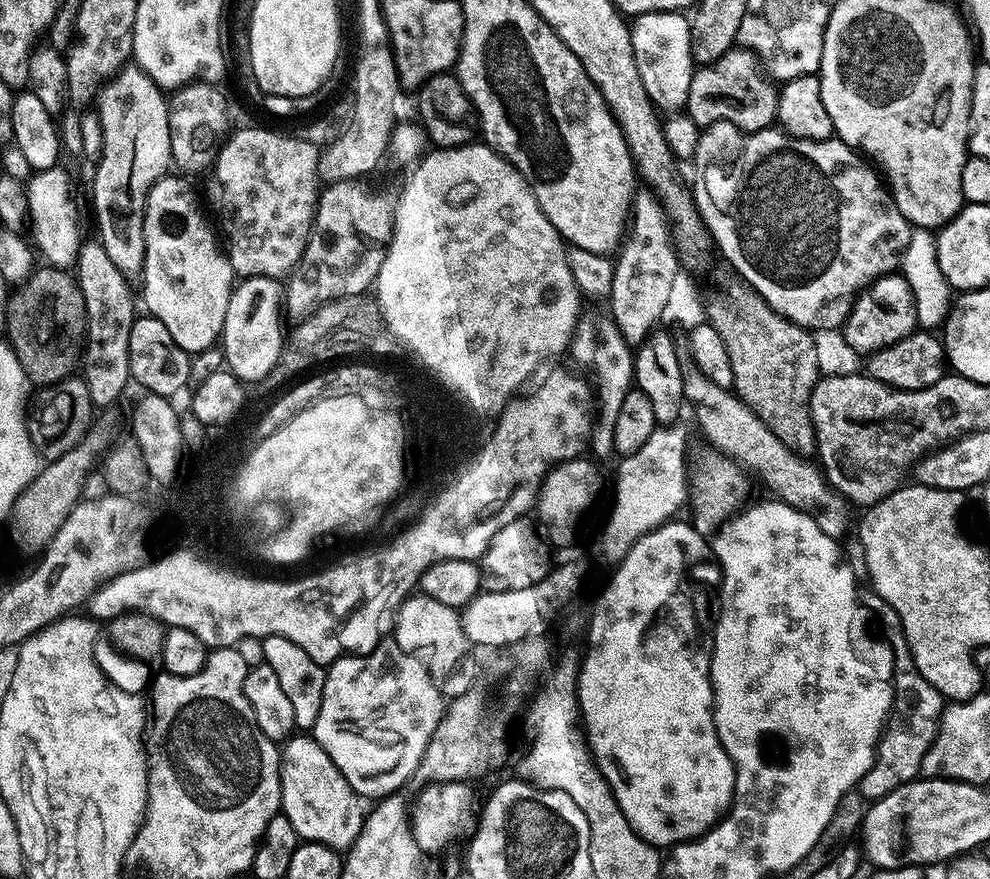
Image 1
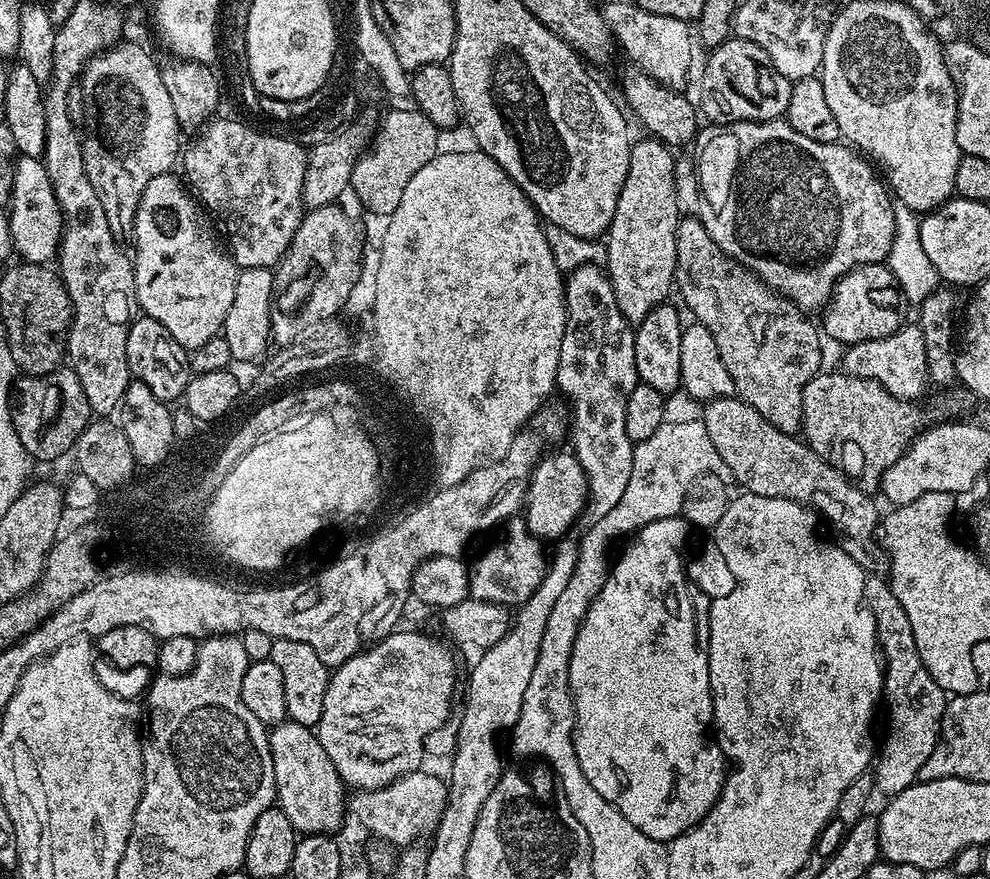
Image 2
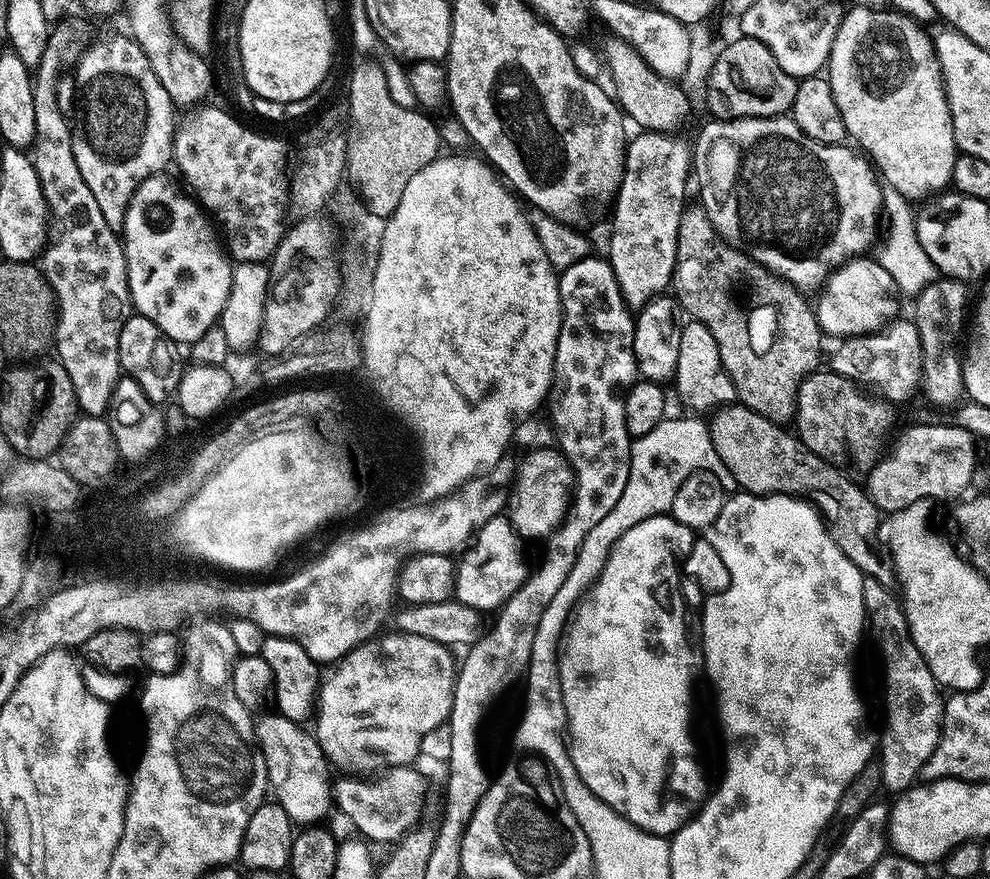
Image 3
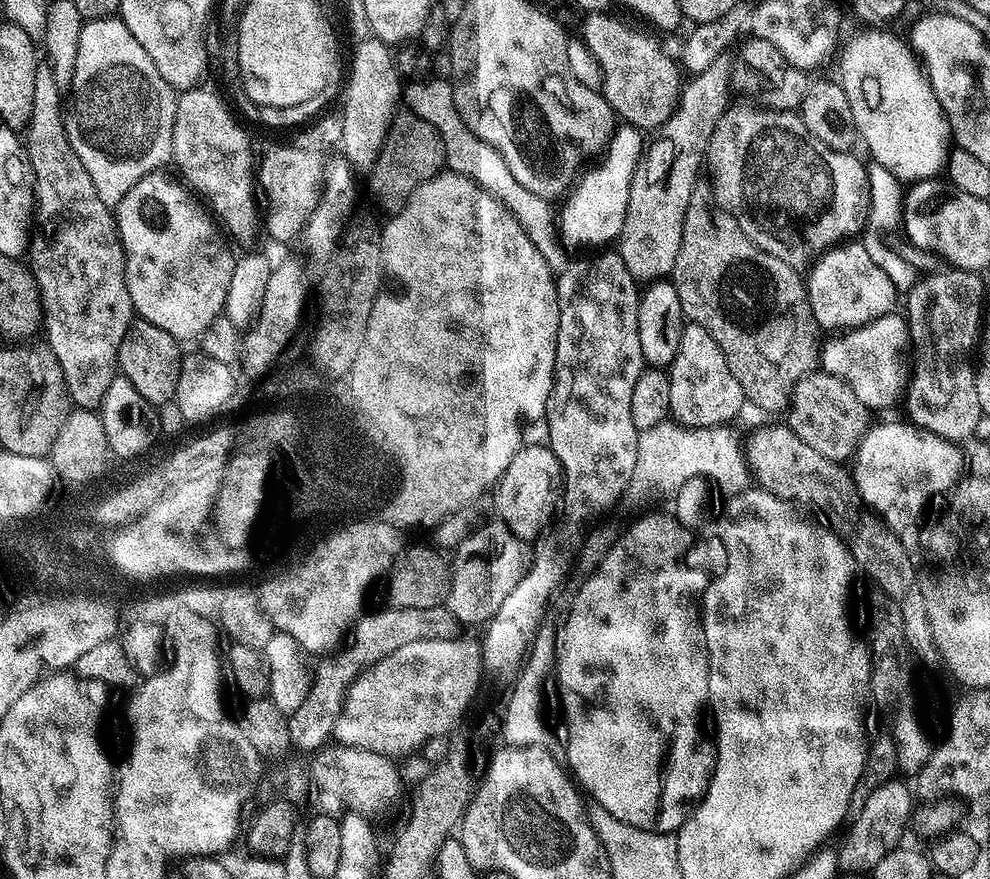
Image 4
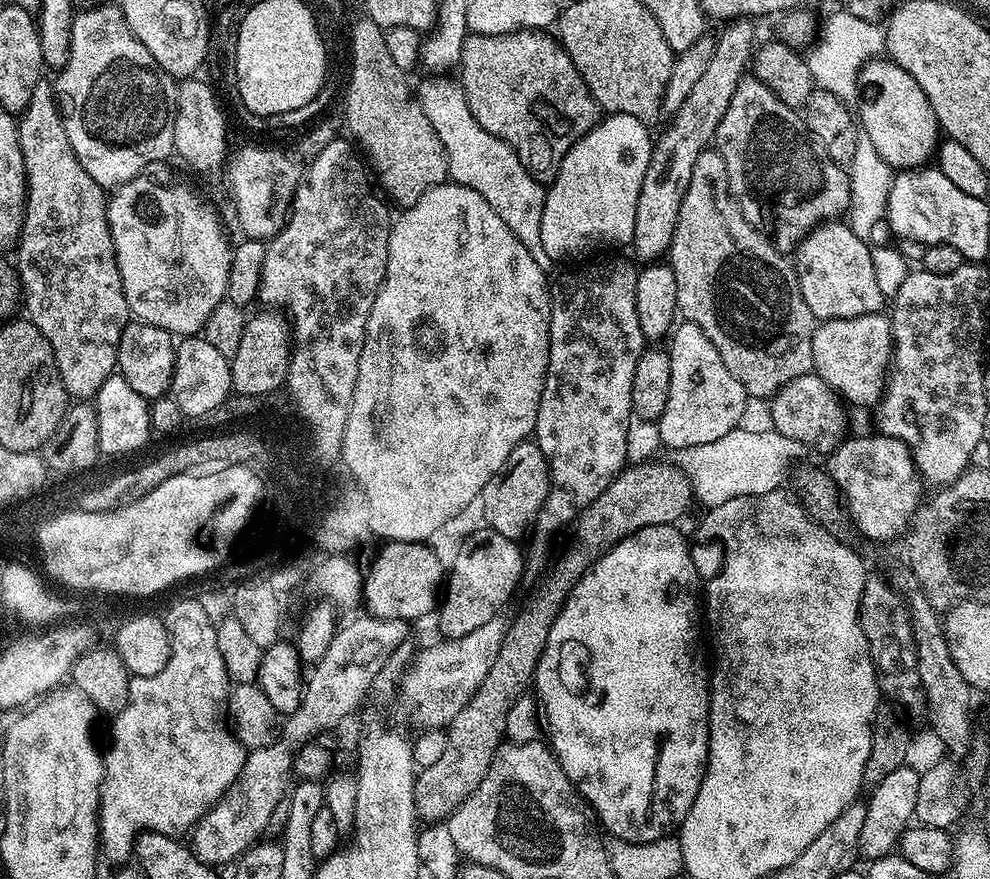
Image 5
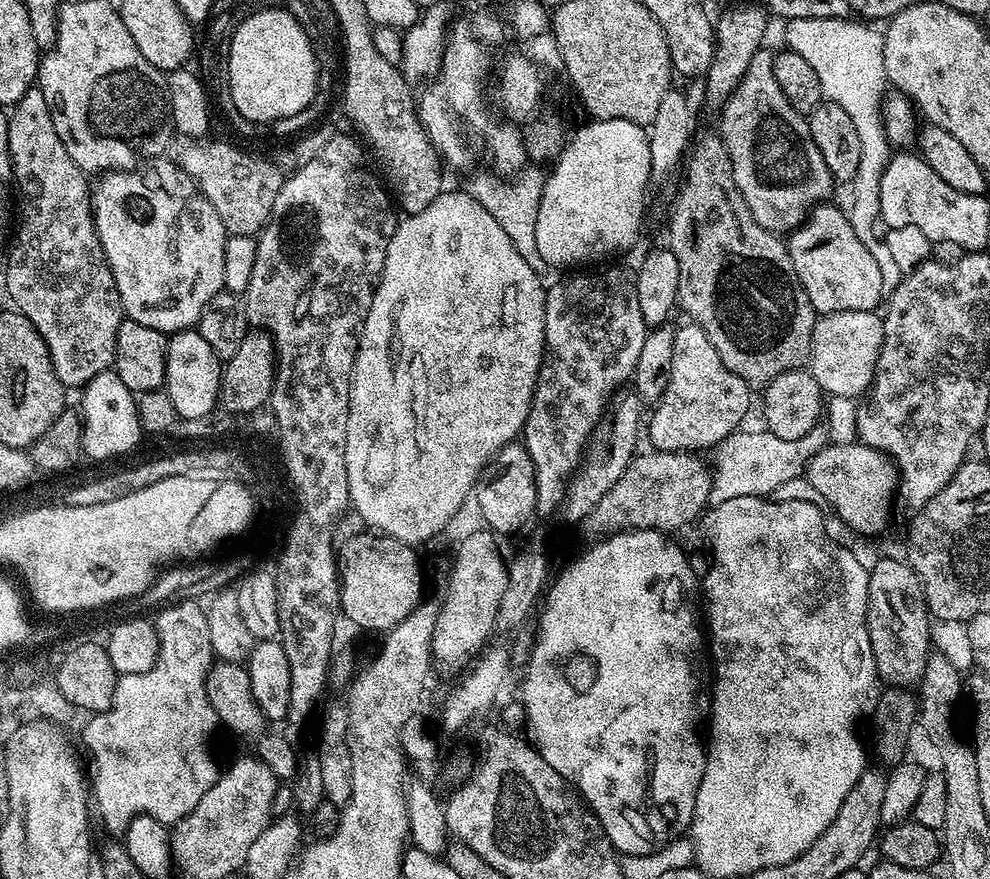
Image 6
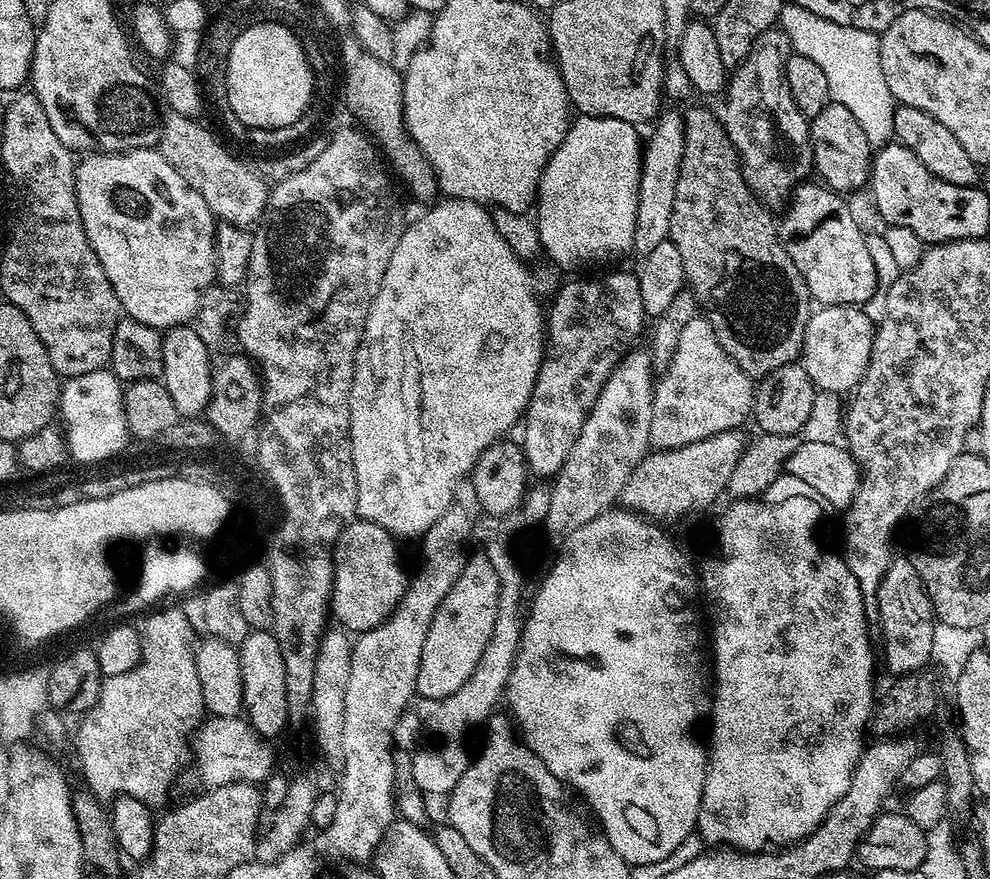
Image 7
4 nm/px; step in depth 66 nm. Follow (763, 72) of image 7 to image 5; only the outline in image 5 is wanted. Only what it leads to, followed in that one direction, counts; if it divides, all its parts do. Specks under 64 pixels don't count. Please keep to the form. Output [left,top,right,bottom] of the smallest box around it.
[714,74,848,253]

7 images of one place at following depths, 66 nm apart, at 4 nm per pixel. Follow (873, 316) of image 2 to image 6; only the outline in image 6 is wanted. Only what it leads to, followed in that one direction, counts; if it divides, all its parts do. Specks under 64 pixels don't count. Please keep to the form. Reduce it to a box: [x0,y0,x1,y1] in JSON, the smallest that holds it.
[787,202,886,314]

